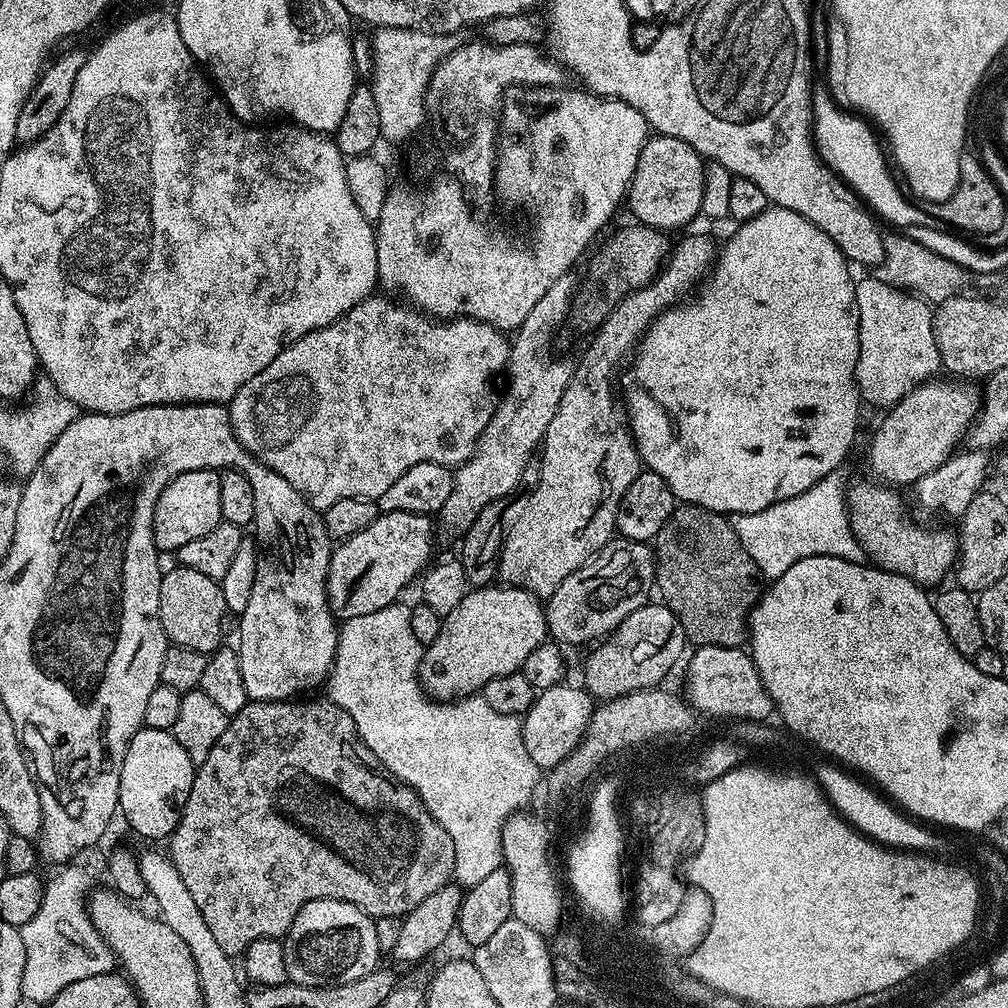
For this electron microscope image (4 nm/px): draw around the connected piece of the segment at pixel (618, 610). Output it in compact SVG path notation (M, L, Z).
M613 538L595 558L574 570L574 574L570 574L570 578L566 578L562 586L558 586L558 590L554 590L554 594L547 597L548 635L553 641L564 646L588 643L591 645L612 633L627 616L634 614L634 610L649 603L651 596L648 595L653 595L655 583L656 562L653 560L653 549L647 543L638 540Z

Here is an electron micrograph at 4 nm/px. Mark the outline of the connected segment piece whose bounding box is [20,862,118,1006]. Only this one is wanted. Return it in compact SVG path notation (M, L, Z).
M76 862L61 868L64 869L52 881L44 884L44 897L38 906L38 914L34 914L34 918L20 928L22 946L26 950L22 996L25 1001L33 1000L40 1006L47 1006L73 982L94 978L94 974L106 974L118 964L112 948L88 917L86 901L93 887L91 874L79 868Z

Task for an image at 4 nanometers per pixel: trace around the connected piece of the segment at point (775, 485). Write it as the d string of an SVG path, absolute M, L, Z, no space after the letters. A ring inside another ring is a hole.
M769 206L758 218L748 220L735 229L737 232L729 238L719 249L716 263L713 265L710 277L705 281L700 300L686 306L687 304L677 305L675 308L668 309L659 316L658 319L644 332L644 337L638 346L638 355L635 357L634 368L630 374L624 378L624 388L622 384L622 400L626 405L626 415L633 433L636 450L640 454L643 467L647 471L658 474L670 486L670 490L675 494L677 501L684 504L695 504L708 511L723 514L754 514L758 510L766 510L774 502L782 502L786 498L794 498L794 494L802 494L802 490L810 490L822 478L826 478L831 472L837 471L840 463L848 456L848 451L852 448L852 443L856 440L856 423L860 420L860 408L862 409L862 397L859 388L856 387L856 363L860 353L860 335L858 334L858 310L856 309L856 285L854 276L848 273L850 269L849 261L844 259L844 255L838 250L838 246L814 222L802 218L802 214L794 214L794 210Z

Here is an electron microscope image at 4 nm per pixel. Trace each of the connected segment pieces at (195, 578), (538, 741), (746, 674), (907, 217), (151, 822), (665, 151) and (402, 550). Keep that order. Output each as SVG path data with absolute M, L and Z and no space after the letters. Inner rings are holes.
M178 567L160 577L160 621L164 634L177 648L189 648L211 654L221 647L226 609L217 581L198 574L198 570Z
M561 682L550 689L541 691L522 717L520 729L526 754L534 758L536 767L550 770L568 757L584 736L586 726L594 711L594 700L583 687Z
M722 645L697 647L686 671L686 699L697 713L717 716L720 720L767 721L774 705L764 689L751 655L743 647L724 648Z
M815 83L811 87L810 94L813 113L813 141L821 161L828 165L859 196L861 201L873 210L875 215L880 214L886 221L903 229L911 225L935 225L935 217L929 215L915 201L909 200L903 189L898 188L884 162L886 154L875 129L863 117L840 110L834 104L831 94L824 85Z
M141 727L134 733L128 742L128 749L122 762L122 774L120 775L120 807L119 815L140 836L148 840L167 841L180 821L180 810L183 808L186 798L190 798L190 786L196 777L197 765L192 763L190 754L178 746L169 730L154 730Z
M649 135L642 146L632 184L628 187L626 208L646 228L669 230L686 227L692 219L700 216L705 163L704 157L697 154L694 146L682 142L682 138Z
M380 512L362 534L339 541L332 549L328 567L328 606L332 615L346 621L397 603L400 591L429 567L432 520L423 512Z

